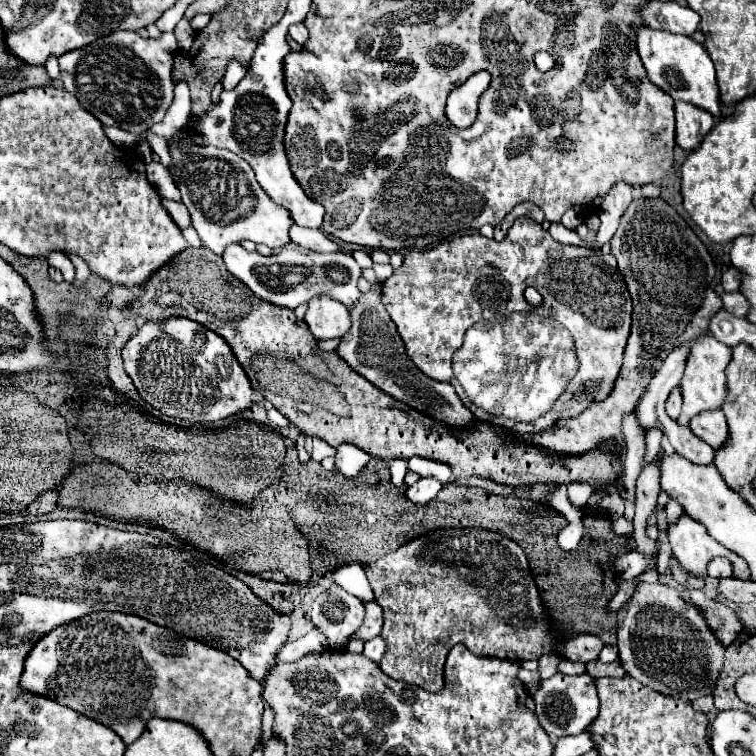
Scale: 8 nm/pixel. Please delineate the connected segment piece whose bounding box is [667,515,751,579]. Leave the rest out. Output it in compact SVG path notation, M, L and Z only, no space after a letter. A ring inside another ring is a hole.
M681 515L677 523L669 523L669 543L673 549L673 557L681 563L681 567L697 577L705 577L707 563L715 557L727 557L733 563L735 577L749 579L749 565L737 557L737 553L725 549L715 541L707 529L693 521L689 515Z

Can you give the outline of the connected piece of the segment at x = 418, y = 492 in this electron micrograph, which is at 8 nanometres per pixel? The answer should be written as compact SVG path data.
M421 477L413 487L409 487L407 497L415 503L415 505L427 505L431 499L437 497L437 493L441 491L441 483L437 481L437 477Z

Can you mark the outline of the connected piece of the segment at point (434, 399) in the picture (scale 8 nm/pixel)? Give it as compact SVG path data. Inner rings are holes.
M373 285L369 293L361 295L359 303L355 307L351 307L351 321L353 321L353 327L341 339L337 353L359 375L363 375L367 381L371 381L375 387L379 387L387 395L403 401L405 405L409 405L415 411L435 417L437 423L443 423L447 427L469 429L475 423L479 423L479 419L461 403L461 399L457 397L451 383L439 383L435 379L429 379L415 367L415 363L409 359L409 355L403 353L403 341L395 329L389 313L385 311L385 307L381 303L381 285Z

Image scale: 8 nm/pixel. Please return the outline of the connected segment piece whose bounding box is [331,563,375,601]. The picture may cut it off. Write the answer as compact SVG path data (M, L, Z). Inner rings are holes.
M349 563L349 565L337 567L331 575L333 575L335 583L341 585L347 593L351 593L363 601L375 601L373 591L369 587L369 581L365 577L365 571L359 563Z

